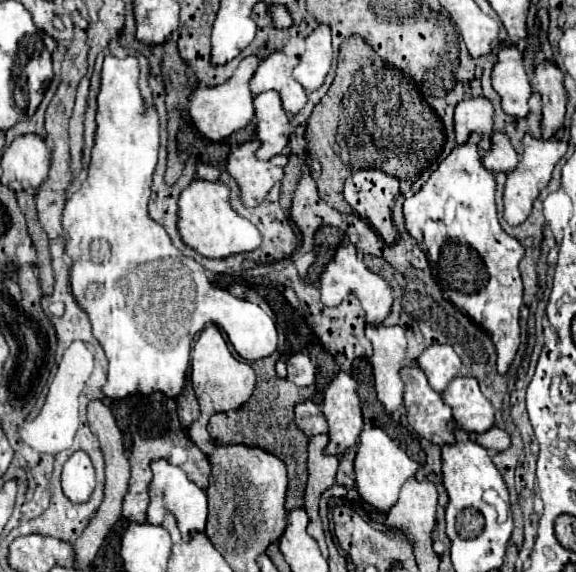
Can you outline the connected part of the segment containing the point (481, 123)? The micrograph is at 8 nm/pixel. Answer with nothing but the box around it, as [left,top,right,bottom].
[454,98,494,150]

